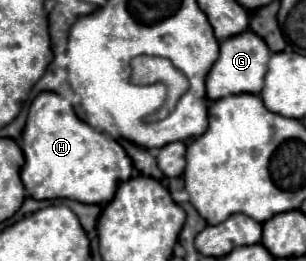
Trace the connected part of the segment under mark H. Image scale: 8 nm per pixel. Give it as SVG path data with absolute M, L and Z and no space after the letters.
M40 93L28 111L22 135L24 167L22 183L30 197L42 199L74 199L88 205L106 205L112 201L118 183L132 175L132 161L126 151L106 135L80 121L72 105L56 93Z

